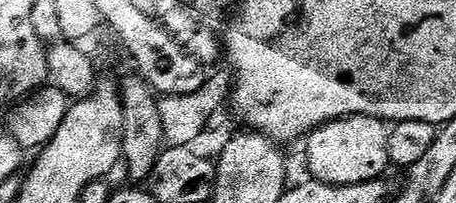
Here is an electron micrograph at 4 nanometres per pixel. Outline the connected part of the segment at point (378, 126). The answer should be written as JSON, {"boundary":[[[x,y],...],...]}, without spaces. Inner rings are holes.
{"boundary":[[[339,117],[335,121],[326,121],[318,125],[312,133],[307,134],[307,169],[314,180],[326,185],[356,185],[366,181],[377,181],[384,176],[383,172],[389,169],[391,160],[387,151],[387,130],[384,122],[376,117]]]}

